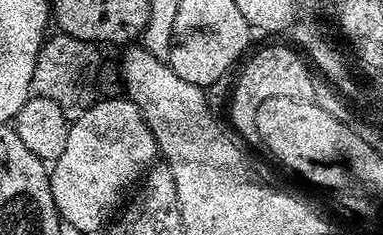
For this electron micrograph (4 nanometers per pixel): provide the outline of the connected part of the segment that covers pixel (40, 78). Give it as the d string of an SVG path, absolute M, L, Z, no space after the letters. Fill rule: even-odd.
M56 31L45 40L36 56L32 93L58 103L58 108L69 123L77 121L98 100L96 81L102 55L96 49L99 48L91 41L74 39L74 35Z

